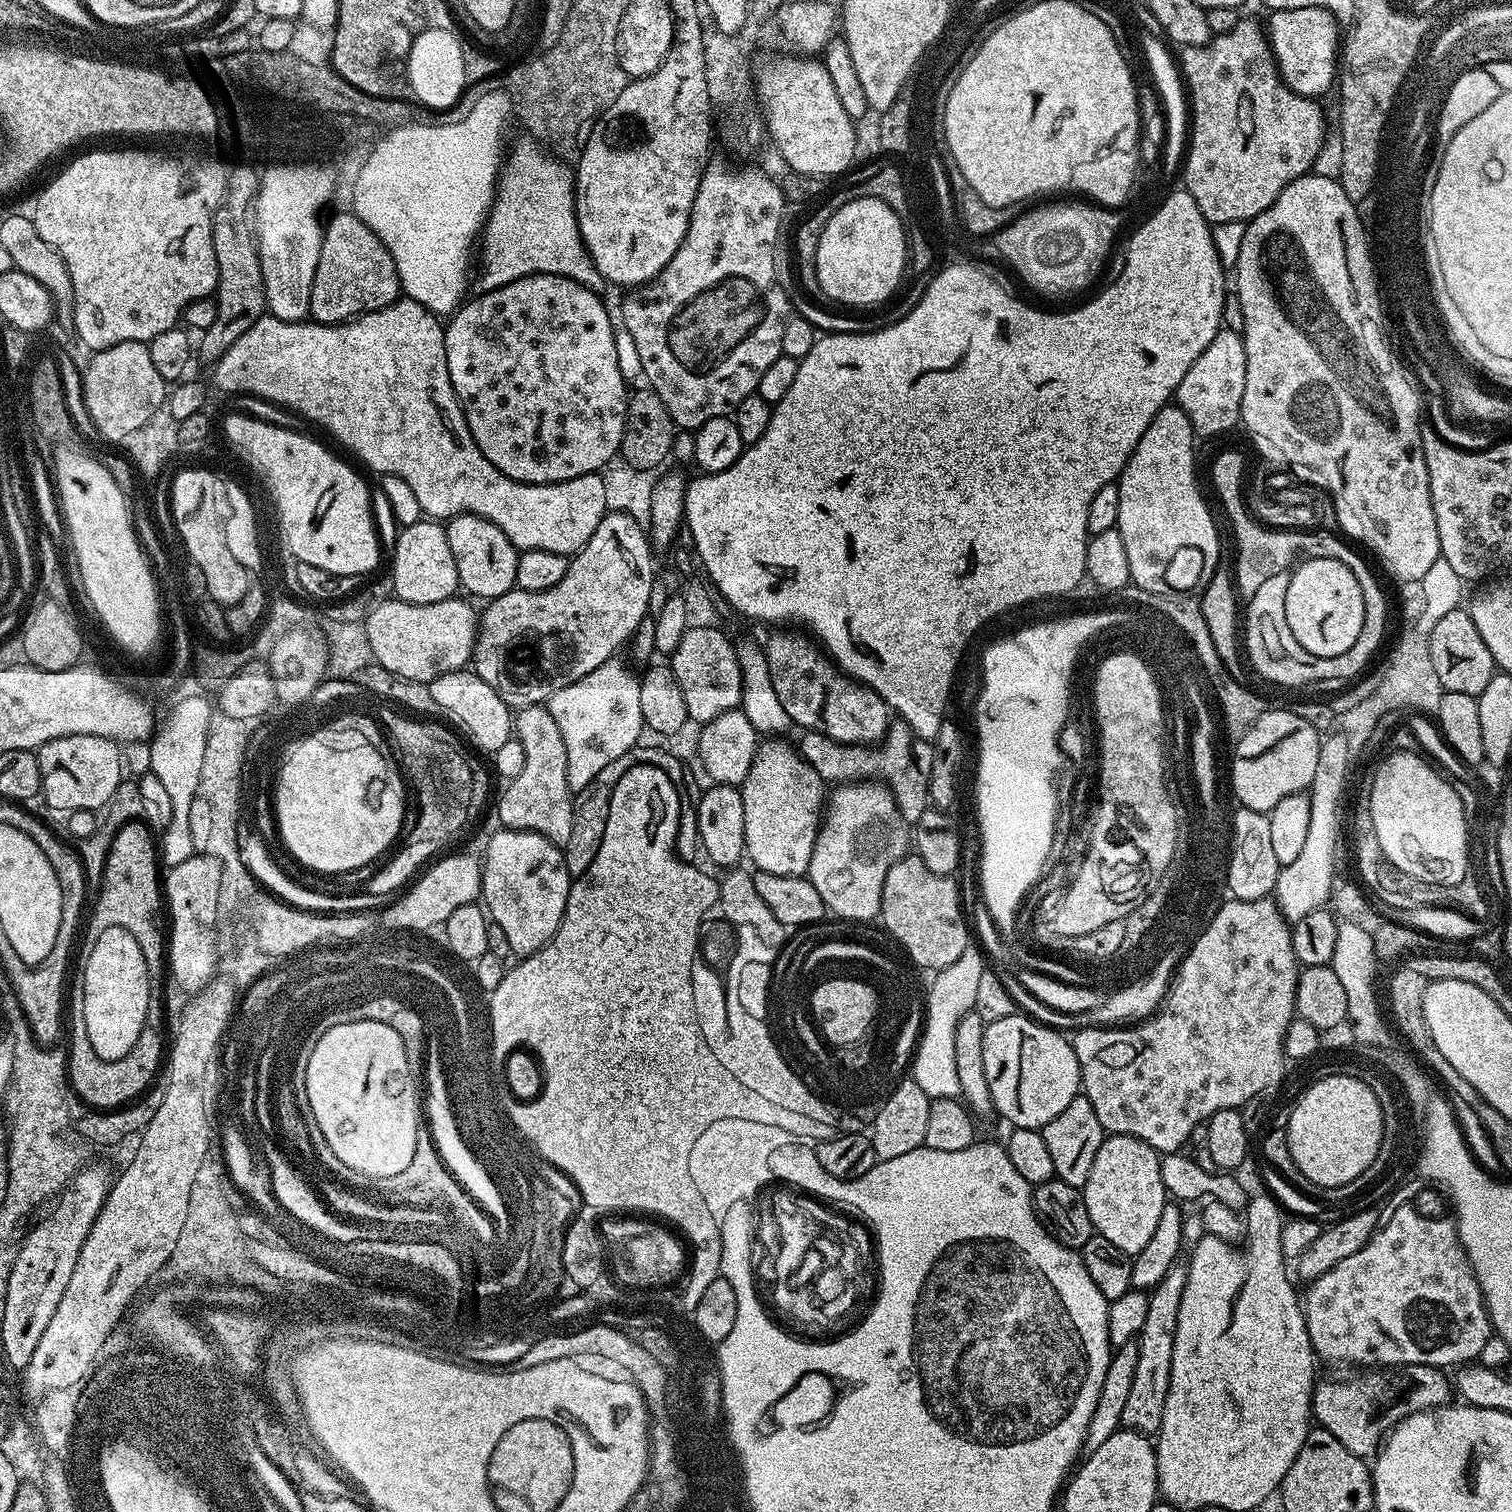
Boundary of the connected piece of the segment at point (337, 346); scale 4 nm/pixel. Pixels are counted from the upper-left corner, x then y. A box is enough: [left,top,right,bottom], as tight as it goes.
[214,298,609,558]

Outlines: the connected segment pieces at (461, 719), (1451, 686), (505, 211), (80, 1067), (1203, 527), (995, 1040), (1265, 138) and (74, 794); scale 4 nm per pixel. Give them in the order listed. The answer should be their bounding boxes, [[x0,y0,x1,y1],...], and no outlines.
[[428,670,514,754],[1430,606,1498,698],[475,139,610,294],[66,986,166,1110],[1115,406,1222,597],[982,1014,1081,1128],[1178,18,1326,226],[36,736,121,812]]

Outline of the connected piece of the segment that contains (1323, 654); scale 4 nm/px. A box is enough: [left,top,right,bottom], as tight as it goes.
[1286,558,1362,660]

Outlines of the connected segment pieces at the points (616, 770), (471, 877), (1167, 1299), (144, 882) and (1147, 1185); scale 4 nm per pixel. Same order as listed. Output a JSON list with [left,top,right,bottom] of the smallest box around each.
[[562,744,685,878],[396,856,482,934],[1121,1266,1187,1434],[91,822,166,980],[1082,1135,1166,1258]]

